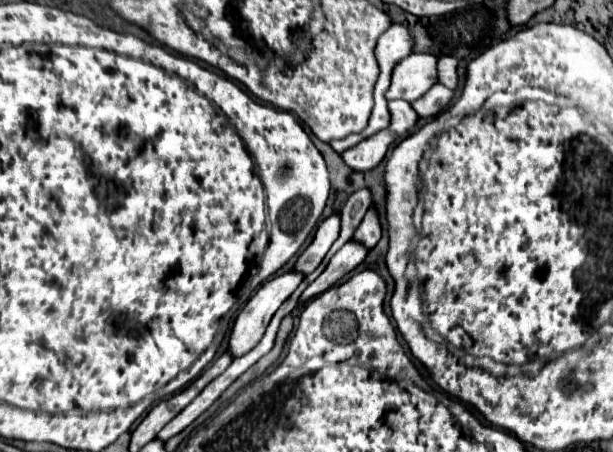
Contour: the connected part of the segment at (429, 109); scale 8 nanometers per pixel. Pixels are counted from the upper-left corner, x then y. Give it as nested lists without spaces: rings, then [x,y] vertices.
[[[436,83],[426,95],[422,95],[420,99],[416,99],[412,103],[412,109],[418,113],[418,117],[432,117],[438,115],[452,99],[452,91],[440,83]]]

